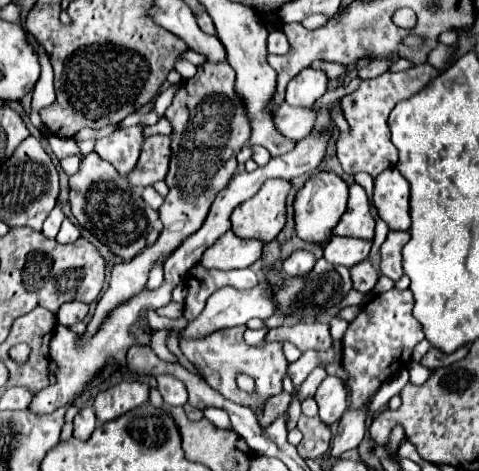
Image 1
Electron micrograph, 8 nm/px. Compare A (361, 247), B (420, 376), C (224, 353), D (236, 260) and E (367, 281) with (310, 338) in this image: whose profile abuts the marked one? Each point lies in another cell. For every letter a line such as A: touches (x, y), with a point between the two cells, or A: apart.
A: apart
B: apart
C: touches (272, 342)
D: apart
E: apart

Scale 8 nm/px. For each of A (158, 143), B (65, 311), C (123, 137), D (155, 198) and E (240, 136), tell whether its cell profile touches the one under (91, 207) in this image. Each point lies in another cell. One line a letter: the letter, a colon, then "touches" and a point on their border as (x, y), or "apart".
A: touches (132, 185)
B: apart
C: touches (110, 163)
D: touches (146, 202)
E: touches (135, 255)

